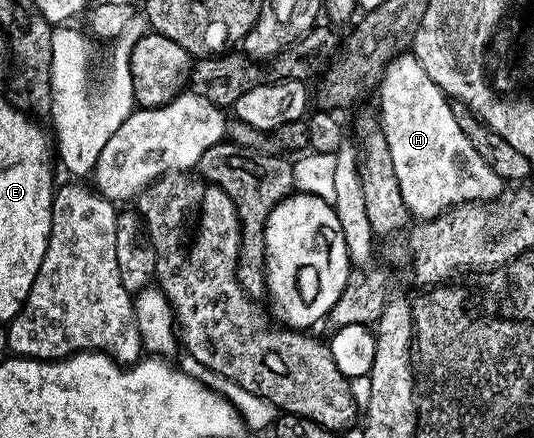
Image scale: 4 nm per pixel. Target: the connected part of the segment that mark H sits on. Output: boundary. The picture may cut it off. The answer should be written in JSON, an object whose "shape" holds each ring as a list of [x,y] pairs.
{"shape":[[[399,54],[395,56],[386,65],[382,75],[382,83],[376,89],[377,96],[378,104],[382,107],[382,112],[380,111],[382,129],[386,135],[388,150],[392,150],[392,166],[396,166],[396,182],[400,182],[400,194],[404,198],[406,209],[410,211],[411,217],[417,218],[419,221],[430,220],[433,216],[439,216],[441,212],[447,212],[449,208],[453,208],[456,204],[489,202],[497,200],[499,196],[503,195],[504,182],[500,178],[500,174],[496,174],[496,170],[492,170],[492,166],[488,166],[488,162],[484,162],[484,158],[480,158],[480,154],[476,154],[476,146],[472,146],[472,142],[468,142],[464,130],[460,130],[460,122],[458,121],[456,111],[454,112],[455,105],[451,103],[442,88],[436,86],[436,82],[432,82],[432,78],[428,78],[428,70],[424,70],[424,66],[420,66],[420,62],[416,57],[412,54]]]}

